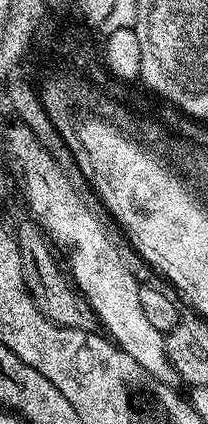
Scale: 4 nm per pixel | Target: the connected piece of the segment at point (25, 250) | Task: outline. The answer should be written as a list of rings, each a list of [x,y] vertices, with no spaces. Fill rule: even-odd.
[[[30,220],[30,222],[20,223],[18,230],[16,229],[16,237],[28,271],[30,292],[34,295],[34,303],[42,309],[43,316],[49,322],[55,322],[57,326],[67,326],[77,330],[91,329],[95,316],[90,308],[90,303],[75,289],[71,279],[64,273],[63,267],[62,270],[58,267],[58,262],[54,259],[53,252],[50,251],[51,243],[44,237],[37,221]]]

